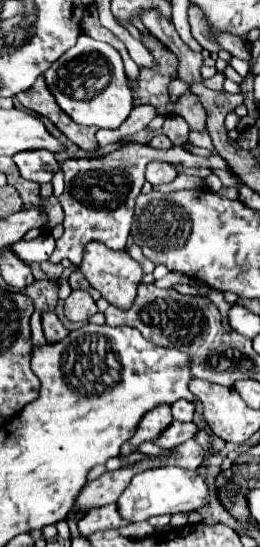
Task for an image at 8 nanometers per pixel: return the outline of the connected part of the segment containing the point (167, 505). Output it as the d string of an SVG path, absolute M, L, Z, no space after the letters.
M156 467L134 475L130 485L118 497L118 511L128 523L148 521L156 515L172 515L178 511L194 511L206 501L206 483L194 471L184 471L180 467Z

